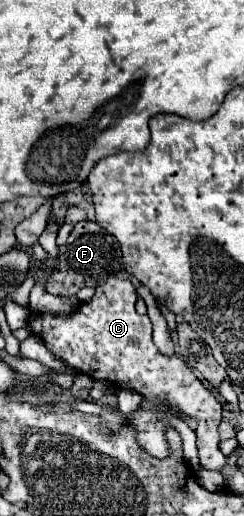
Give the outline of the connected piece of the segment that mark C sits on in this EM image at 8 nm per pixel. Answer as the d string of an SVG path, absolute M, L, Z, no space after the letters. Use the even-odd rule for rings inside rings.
M111 276L103 286L95 288L95 294L89 302L81 302L71 314L31 314L29 328L33 336L63 360L67 366L77 372L113 384L117 388L135 390L143 398L161 398L169 406L183 412L189 420L195 422L199 462L207 470L225 468L225 456L219 452L219 422L221 422L221 404L215 396L201 384L197 374L185 366L179 356L165 356L157 350L151 336L151 320L135 312L137 292L129 278Z

